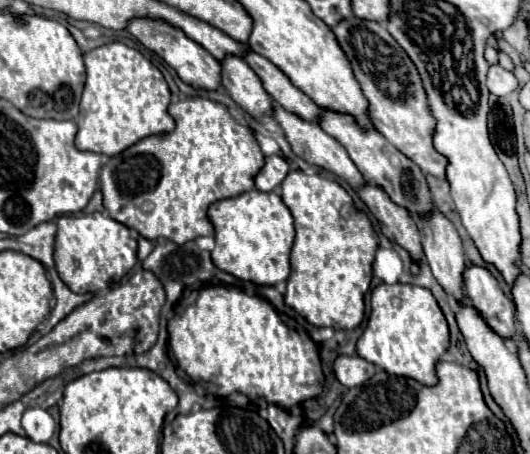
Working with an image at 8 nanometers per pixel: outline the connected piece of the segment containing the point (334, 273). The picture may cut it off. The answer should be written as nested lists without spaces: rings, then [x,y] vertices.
[[[289,171],[281,183],[283,203],[295,219],[295,243],[285,303],[315,327],[355,329],[363,321],[363,297],[373,277],[377,233],[367,213],[359,211],[351,195],[321,175]]]

